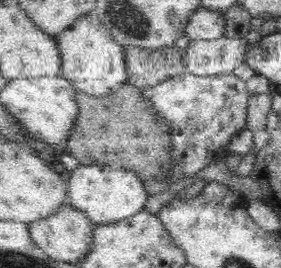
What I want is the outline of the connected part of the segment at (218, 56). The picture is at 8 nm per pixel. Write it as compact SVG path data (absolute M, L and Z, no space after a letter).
M220 37L214 40L191 40L182 54L188 73L201 77L220 76L246 65L251 38Z

